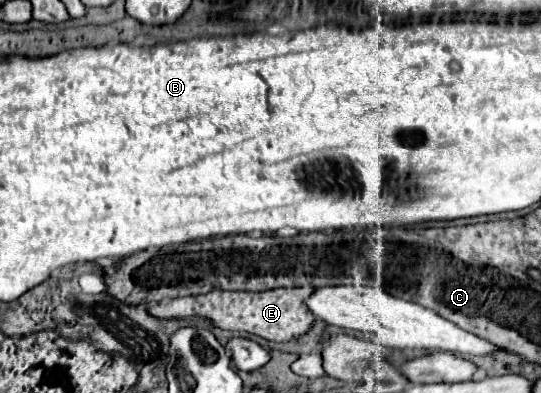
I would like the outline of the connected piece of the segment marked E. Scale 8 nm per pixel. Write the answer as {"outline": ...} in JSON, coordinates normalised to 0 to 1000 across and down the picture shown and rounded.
{"outline":[[[512,733],[512,738],[490,738],[490,743],[420,743],[420,738],[390,738],[375,753],[342,753],[323,758],[316,768],[279,774],[275,794],[283,804],[298,809],[342,809],[357,799],[372,799],[386,809],[397,830],[412,840],[438,840],[438,845],[460,845],[475,850],[494,865],[508,870],[530,870],[538,860],[549,860],[564,850],[586,809],[571,799],[571,784],[564,779],[564,758],[579,743],[579,733]]]}

